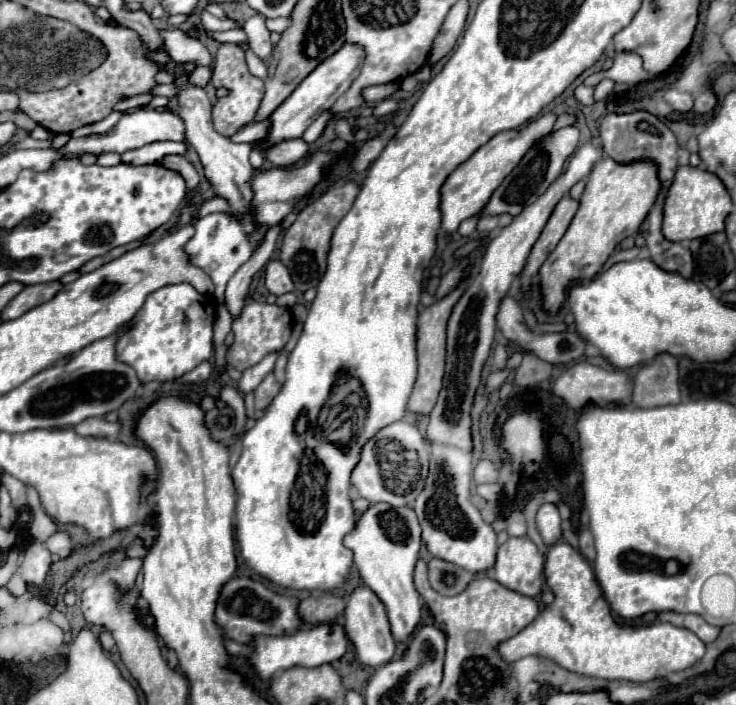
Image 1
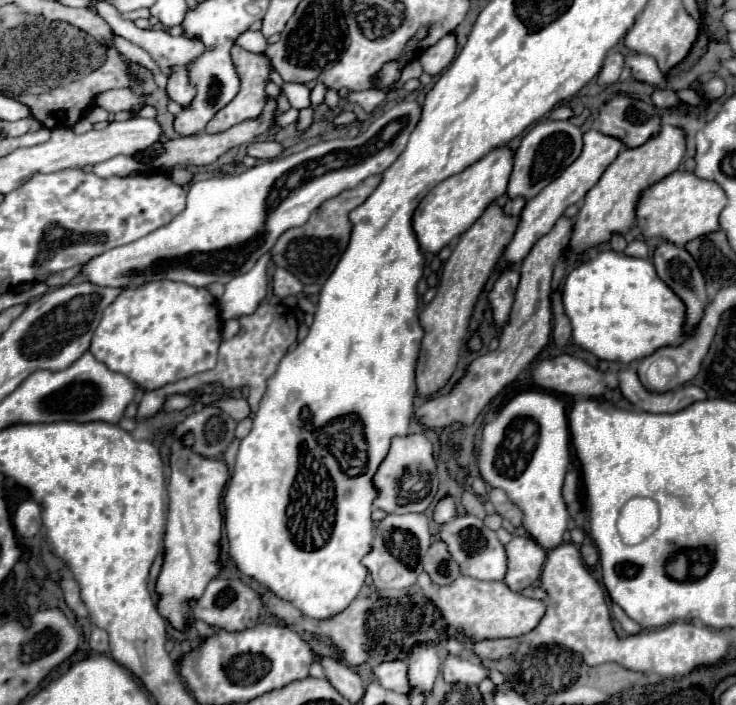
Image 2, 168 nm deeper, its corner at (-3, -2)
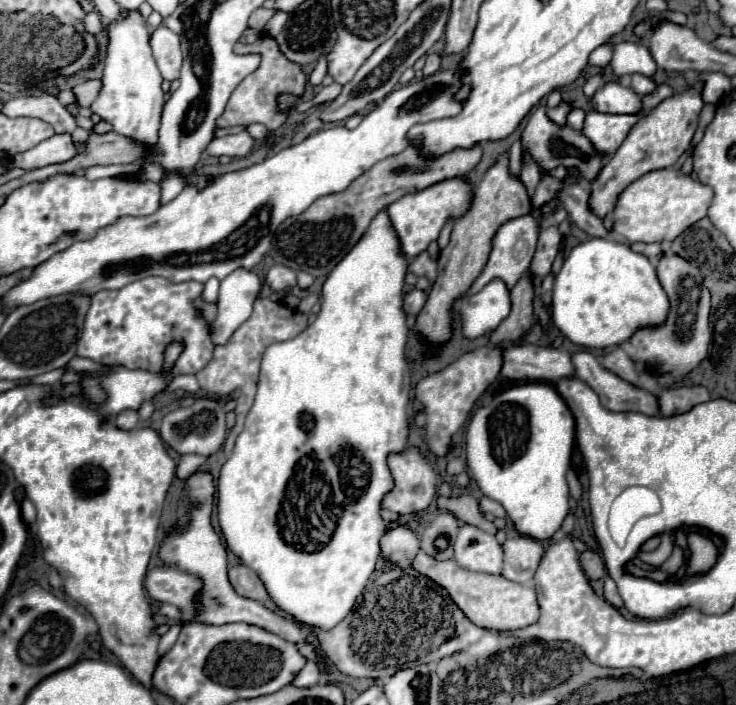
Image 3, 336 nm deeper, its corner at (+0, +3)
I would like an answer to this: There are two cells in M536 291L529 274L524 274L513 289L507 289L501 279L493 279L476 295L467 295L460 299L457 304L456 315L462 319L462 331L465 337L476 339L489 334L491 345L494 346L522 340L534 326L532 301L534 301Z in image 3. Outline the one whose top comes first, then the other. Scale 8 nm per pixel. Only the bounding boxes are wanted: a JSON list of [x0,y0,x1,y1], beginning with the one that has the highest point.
[[489,274,536,345],[456,279,510,339]]

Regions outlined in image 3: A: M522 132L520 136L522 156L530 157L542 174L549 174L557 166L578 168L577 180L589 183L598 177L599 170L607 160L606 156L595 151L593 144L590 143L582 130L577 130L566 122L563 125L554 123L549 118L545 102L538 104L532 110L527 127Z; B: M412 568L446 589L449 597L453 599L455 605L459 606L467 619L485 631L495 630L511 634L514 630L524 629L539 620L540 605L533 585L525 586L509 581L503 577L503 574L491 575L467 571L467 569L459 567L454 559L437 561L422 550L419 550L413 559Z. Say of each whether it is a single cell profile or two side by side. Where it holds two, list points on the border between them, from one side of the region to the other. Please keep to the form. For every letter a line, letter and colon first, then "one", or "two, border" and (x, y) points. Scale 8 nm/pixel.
A: one
B: one

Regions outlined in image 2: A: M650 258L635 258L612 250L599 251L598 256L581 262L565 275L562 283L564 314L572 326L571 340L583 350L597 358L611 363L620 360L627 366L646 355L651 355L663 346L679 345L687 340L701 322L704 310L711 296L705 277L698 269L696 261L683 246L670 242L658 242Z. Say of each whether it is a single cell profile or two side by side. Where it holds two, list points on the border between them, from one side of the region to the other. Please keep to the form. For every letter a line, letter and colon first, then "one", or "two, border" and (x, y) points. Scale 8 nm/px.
A: two, border (650, 257), (656, 275), (678, 298), (685, 309), (682, 319), (682, 332), (686, 337)

